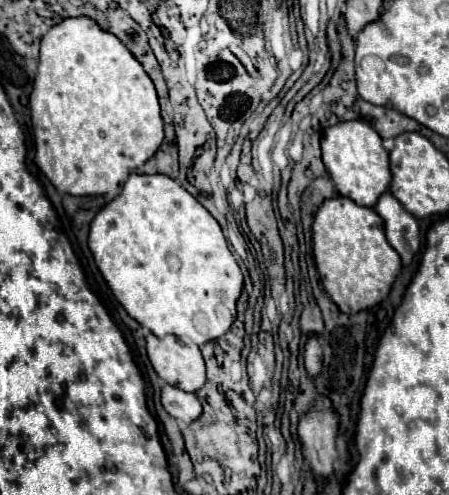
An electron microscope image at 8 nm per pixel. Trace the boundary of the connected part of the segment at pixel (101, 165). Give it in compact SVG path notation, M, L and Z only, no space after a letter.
M88 16L62 20L48 30L46 40L48 46L40 46L38 74L30 94L36 142L34 162L60 192L68 192L72 196L118 194L126 178L144 166L164 140L164 122L156 88L128 46Z

